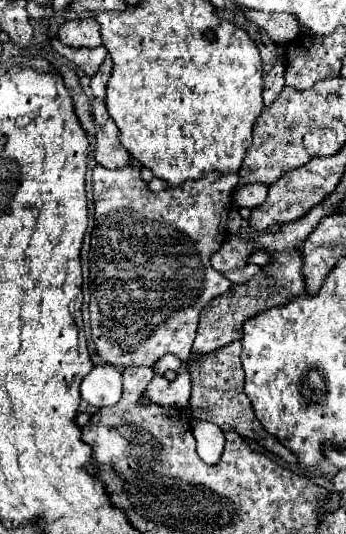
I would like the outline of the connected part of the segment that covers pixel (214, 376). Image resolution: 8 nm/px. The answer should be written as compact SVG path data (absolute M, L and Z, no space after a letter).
M233 342L233 344L217 350L217 354L209 354L209 358L197 358L197 362L193 362L193 358L189 358L187 364L189 364L189 374L193 378L193 390L191 390L191 400L189 400L189 412L183 410L181 416L187 422L207 420L207 422L217 424L223 432L233 430L233 432L241 434L243 438L253 438L263 448L267 448L275 456L283 458L285 462L297 464L297 458L291 454L291 450L287 450L281 442L277 442L277 438L273 438L257 422L251 402L243 392L243 366L241 366L239 356L241 356L241 342Z

